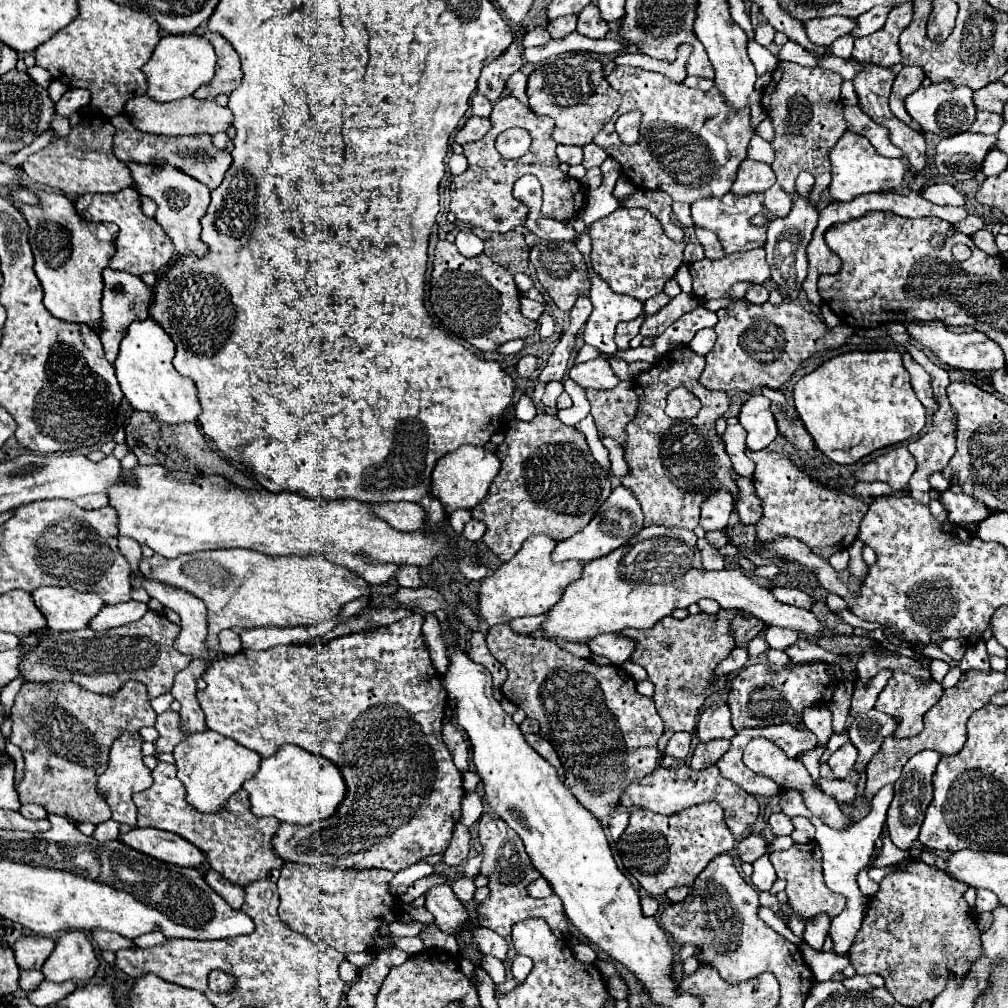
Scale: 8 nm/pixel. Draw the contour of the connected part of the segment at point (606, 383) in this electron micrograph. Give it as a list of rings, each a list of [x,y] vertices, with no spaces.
[[[593,359],[593,361],[573,365],[569,369],[569,377],[585,389],[587,387],[609,389],[609,387],[615,387],[617,383],[621,383],[621,379],[615,377],[613,369],[609,367],[609,363],[605,359]]]

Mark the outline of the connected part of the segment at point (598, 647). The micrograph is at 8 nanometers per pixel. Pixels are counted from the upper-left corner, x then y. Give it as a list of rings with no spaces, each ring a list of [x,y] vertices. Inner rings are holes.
[[[621,633],[597,635],[597,639],[591,639],[587,645],[595,655],[603,655],[603,657],[611,659],[615,665],[621,665],[633,653],[633,641],[623,637]]]

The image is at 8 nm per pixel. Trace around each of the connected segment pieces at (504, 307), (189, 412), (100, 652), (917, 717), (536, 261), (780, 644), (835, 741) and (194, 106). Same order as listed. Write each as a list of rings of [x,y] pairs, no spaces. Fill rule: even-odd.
[[[437,243],[431,273],[431,305],[449,333],[481,351],[495,351],[495,347],[505,341],[533,335],[537,323],[521,315],[519,297],[521,293],[513,275],[505,267],[493,263],[487,255],[481,253],[469,259],[457,251],[455,243]]]
[[[151,317],[143,321],[137,319],[129,325],[127,337],[121,341],[119,357],[115,361],[115,373],[125,399],[135,409],[155,413],[157,419],[167,425],[189,423],[189,421],[195,423],[201,411],[197,401],[197,389],[193,387],[191,379],[175,371],[171,363],[173,355],[175,355],[175,345],[171,337],[163,331],[163,327]]]
[[[147,611],[135,623],[113,627],[101,633],[95,633],[87,627],[67,633],[49,633],[39,647],[31,649],[23,657],[19,671],[25,681],[73,681],[83,689],[103,695],[115,693],[121,683],[135,679],[143,683],[153,697],[157,697],[171,691],[177,671],[185,669],[193,659],[191,655],[183,655],[173,647],[177,635],[179,625],[155,611]]]
[[[897,671],[889,683],[885,685],[883,689],[883,695],[879,695],[877,703],[875,703],[875,709],[877,711],[883,711],[885,715],[893,717],[897,721],[897,729],[893,731],[893,737],[897,739],[905,739],[905,737],[913,737],[913,735],[919,735],[921,729],[923,729],[923,715],[941,699],[943,695],[943,687],[929,679],[929,681],[921,681],[909,673],[901,673]]]
[[[551,241],[551,243],[533,245],[529,259],[531,259],[531,263],[537,271],[537,279],[539,279],[541,287],[549,293],[549,297],[553,299],[553,303],[561,311],[571,311],[571,307],[575,305],[575,301],[579,297],[589,295],[591,281],[587,277],[587,263],[585,263],[583,255],[579,253],[579,249],[575,247],[575,243],[571,243],[571,241]]]
[[[769,627],[767,633],[765,633],[765,639],[767,639],[771,649],[783,651],[799,639],[799,633],[793,631],[793,629],[785,629],[785,627]]]
[[[847,731],[843,733],[843,735],[833,735],[831,739],[829,739],[829,743],[827,743],[827,747],[825,747],[825,753],[821,755],[821,761],[819,763],[827,763],[827,759],[845,743],[845,741],[849,741],[849,737],[847,737]]]
[[[141,95],[125,103],[125,113],[131,117],[137,129],[165,136],[199,135],[199,133],[215,135],[219,131],[227,131],[229,125],[233,123],[233,113],[229,107],[221,107],[213,99],[195,99],[195,97],[185,97],[171,103],[153,103],[153,99]]]

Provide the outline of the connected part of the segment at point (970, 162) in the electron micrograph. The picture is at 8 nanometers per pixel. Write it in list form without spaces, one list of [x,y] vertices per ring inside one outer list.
[[[959,133],[941,139],[937,145],[935,165],[941,175],[955,177],[957,181],[973,179],[981,173],[981,165],[991,149],[995,149],[997,139],[993,135],[979,133]]]

